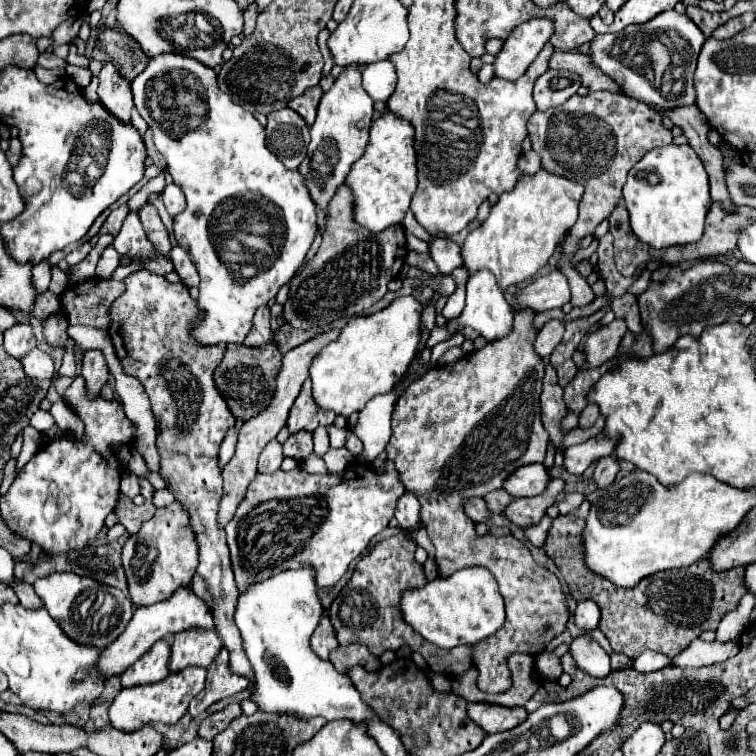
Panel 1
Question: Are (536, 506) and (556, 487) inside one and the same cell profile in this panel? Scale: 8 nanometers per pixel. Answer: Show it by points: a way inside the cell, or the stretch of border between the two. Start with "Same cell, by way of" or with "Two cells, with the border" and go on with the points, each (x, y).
Same cell, by way of (547, 499)

